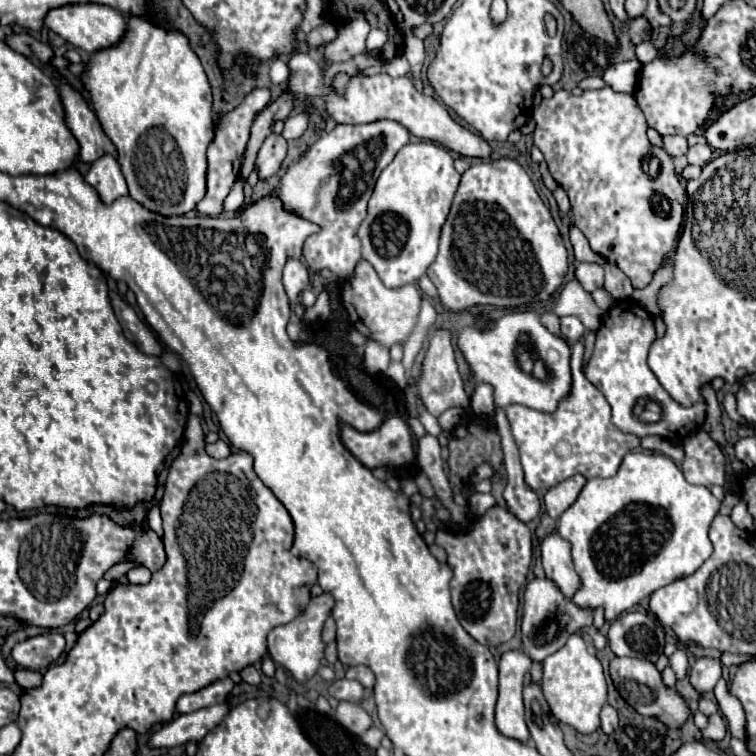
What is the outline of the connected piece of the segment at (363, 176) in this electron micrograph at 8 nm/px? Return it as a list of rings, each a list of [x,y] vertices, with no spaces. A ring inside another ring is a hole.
[[[374,121],[366,125],[336,125],[332,131],[326,131],[318,137],[308,151],[298,157],[276,185],[276,195],[282,201],[282,207],[302,219],[308,219],[320,227],[318,233],[310,235],[304,241],[304,259],[312,271],[330,269],[340,279],[350,279],[354,275],[360,255],[360,239],[356,235],[360,223],[366,215],[368,199],[374,191],[378,175],[392,163],[396,153],[408,143],[408,131],[396,121]],[[344,157],[346,157],[346,183],[356,187],[354,199],[346,205],[338,205],[338,189],[344,183]]]

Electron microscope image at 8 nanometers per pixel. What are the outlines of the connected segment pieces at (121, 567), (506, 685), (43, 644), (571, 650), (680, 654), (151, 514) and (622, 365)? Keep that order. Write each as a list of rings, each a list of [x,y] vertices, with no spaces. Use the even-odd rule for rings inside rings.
[[[122,562],[122,563],[117,563],[116,565],[112,566],[105,574],[104,578],[112,581],[117,581],[126,573],[132,569],[132,567],[138,567],[140,566],[138,563],[134,562]]]
[[[508,651],[500,659],[500,695],[496,703],[496,729],[520,743],[530,741],[530,731],[524,721],[522,687],[524,675],[530,671],[532,659],[522,651]]]
[[[48,631],[44,635],[28,637],[12,647],[12,659],[18,667],[40,671],[46,669],[50,663],[54,663],[66,647],[64,635],[56,631]]]
[[[570,635],[566,645],[556,653],[548,655],[544,661],[544,677],[542,677],[542,691],[544,699],[552,711],[552,715],[578,733],[590,735],[600,727],[600,709],[606,703],[606,679],[600,661],[588,653],[586,643],[580,635]]]
[[[676,651],[670,657],[670,667],[676,673],[676,679],[684,679],[688,675],[688,657],[684,651]]]
[[[156,503],[156,505],[152,505],[152,507],[146,511],[146,515],[148,515],[148,525],[150,525],[158,535],[162,535],[162,519],[160,519],[158,503]]]
[[[632,299],[616,301],[602,319],[602,327],[596,333],[596,347],[584,373],[588,381],[604,393],[606,401],[612,407],[612,423],[622,431],[640,437],[658,435],[672,443],[680,443],[694,427],[698,427],[694,419],[702,417],[704,423],[706,403],[698,401],[692,407],[682,407],[668,395],[668,391],[660,385],[646,363],[648,349],[654,339],[656,329],[652,315]]]

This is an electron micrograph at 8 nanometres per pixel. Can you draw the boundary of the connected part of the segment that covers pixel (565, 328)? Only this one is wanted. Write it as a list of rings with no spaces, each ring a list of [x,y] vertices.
[[[562,317],[562,333],[570,339],[570,341],[580,341],[584,335],[584,325],[578,317]]]

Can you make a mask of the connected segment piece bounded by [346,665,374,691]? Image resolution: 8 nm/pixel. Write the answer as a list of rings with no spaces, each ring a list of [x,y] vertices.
[[[364,665],[350,667],[350,669],[346,671],[346,677],[348,677],[348,679],[356,679],[356,681],[362,683],[368,691],[374,687],[374,673],[372,673],[368,667],[364,667]]]

